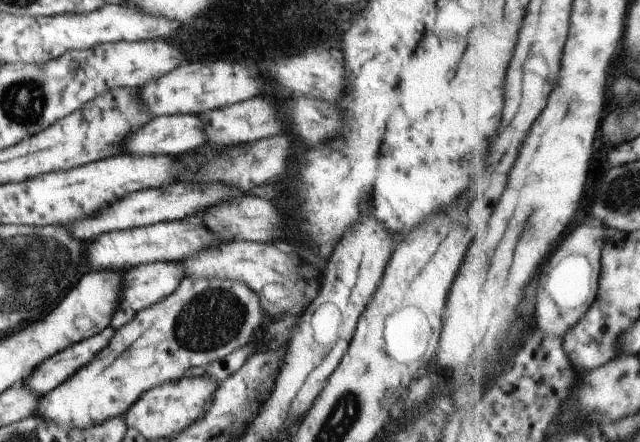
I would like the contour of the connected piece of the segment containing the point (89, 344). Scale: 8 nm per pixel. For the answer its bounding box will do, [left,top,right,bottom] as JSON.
[21,325,114,396]

